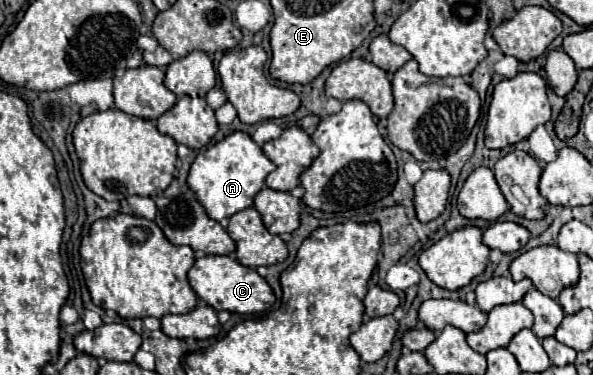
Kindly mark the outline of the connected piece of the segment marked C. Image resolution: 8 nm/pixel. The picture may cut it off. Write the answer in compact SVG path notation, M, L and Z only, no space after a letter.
M202 256L188 270L188 282L196 296L204 300L214 310L238 312L238 314L258 314L274 304L274 292L268 282L254 270L242 266L230 256Z

